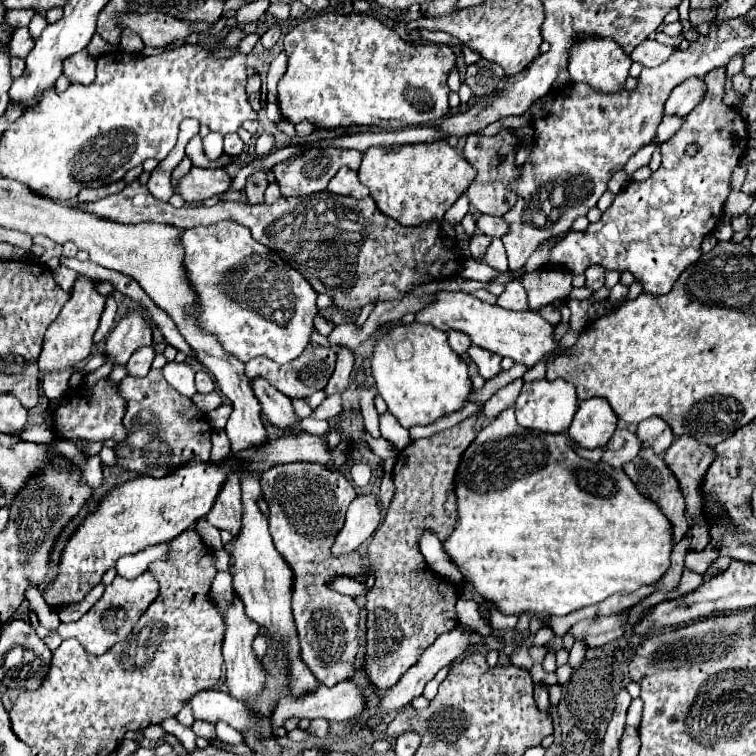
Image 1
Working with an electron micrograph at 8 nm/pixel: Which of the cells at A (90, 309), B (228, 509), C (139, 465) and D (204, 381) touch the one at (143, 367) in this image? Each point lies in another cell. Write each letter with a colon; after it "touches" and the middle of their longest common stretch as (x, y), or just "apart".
A: apart
B: apart
C: touches (138, 377)
D: apart

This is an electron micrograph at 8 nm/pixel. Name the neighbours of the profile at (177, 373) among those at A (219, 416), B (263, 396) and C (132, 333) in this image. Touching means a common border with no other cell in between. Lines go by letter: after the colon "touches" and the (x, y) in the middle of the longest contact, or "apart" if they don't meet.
A: apart
B: apart
C: apart

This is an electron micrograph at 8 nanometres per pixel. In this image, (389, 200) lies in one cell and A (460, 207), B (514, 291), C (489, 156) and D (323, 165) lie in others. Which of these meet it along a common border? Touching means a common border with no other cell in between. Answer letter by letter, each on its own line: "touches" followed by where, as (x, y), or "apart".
A: touches (452, 204)
B: apart
C: touches (473, 168)
D: touches (361, 161)

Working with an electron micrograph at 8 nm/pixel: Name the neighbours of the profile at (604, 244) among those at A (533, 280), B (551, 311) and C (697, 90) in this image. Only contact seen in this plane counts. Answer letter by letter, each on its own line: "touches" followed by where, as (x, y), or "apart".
A: touches (562, 268)
B: apart
C: touches (699, 101)

